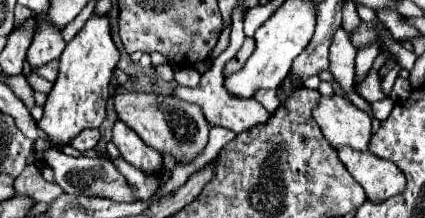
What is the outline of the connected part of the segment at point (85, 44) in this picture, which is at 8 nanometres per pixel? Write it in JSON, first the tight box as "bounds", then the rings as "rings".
{"bounds":[34,16,118,160],"rings":[[[92,16],[86,26],[74,36],[72,42],[66,44],[60,56],[60,72],[54,82],[52,92],[44,104],[44,116],[36,124],[48,138],[40,140],[34,148],[36,160],[40,160],[40,152],[52,144],[52,148],[60,150],[70,144],[82,130],[98,128],[106,114],[106,102],[110,98],[110,82],[118,62],[118,48],[110,36],[110,24],[106,16]]]}

